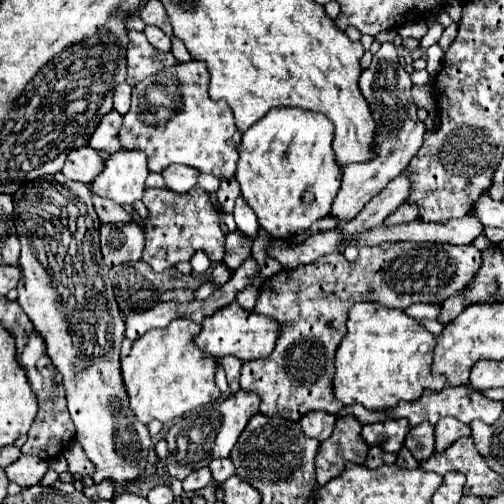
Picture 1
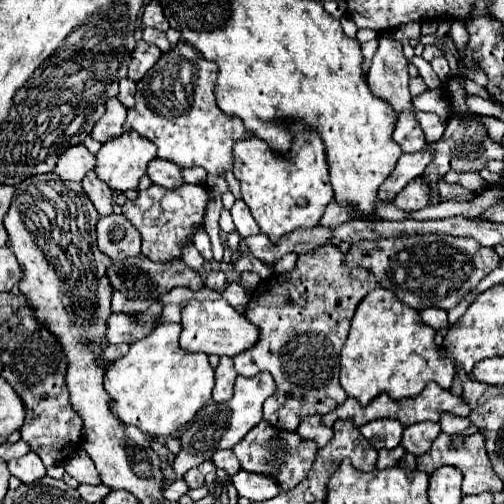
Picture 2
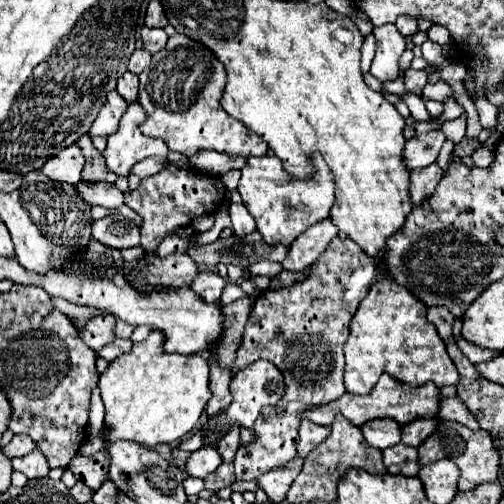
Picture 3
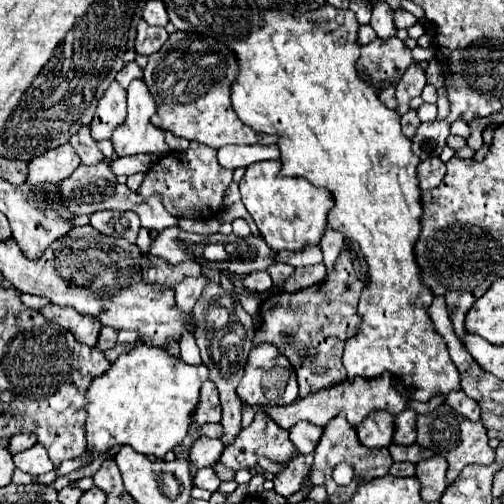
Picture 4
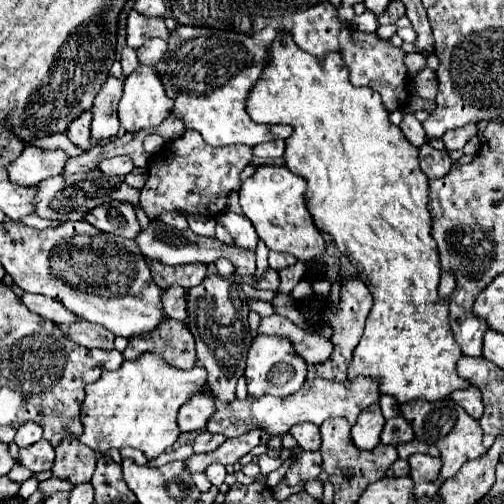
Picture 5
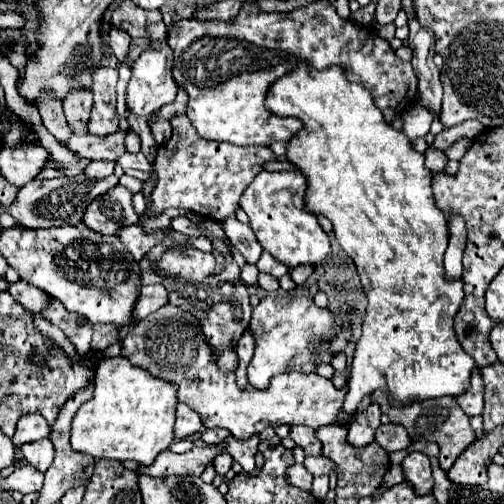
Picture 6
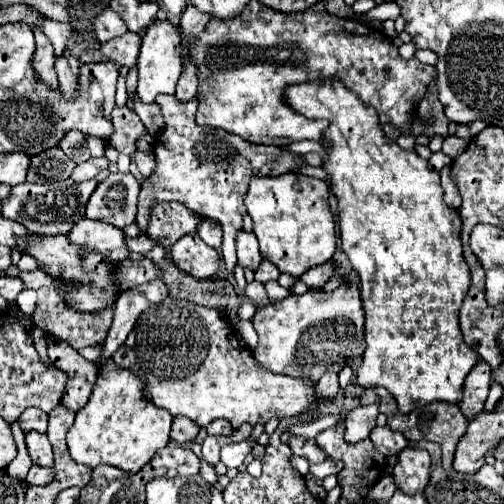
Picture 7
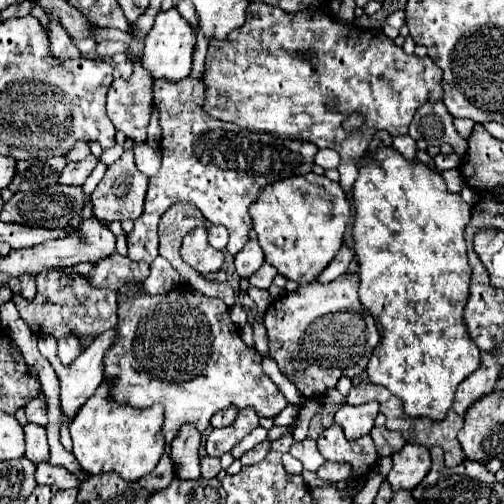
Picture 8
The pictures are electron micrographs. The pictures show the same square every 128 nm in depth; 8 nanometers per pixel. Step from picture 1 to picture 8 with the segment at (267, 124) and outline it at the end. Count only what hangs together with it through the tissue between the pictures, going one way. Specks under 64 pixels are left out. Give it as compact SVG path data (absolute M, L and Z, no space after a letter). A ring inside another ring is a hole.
M308 172L304 176L290 176L280 182L268 184L260 190L258 200L250 206L250 218L254 222L254 230L258 234L260 248L264 250L266 262L278 270L278 274L286 276L288 280L294 280L298 284L310 284L316 280L316 276L330 264L330 260L336 256L336 252L342 246L344 230L350 222L350 204L340 188L338 182L328 180L326 176Z

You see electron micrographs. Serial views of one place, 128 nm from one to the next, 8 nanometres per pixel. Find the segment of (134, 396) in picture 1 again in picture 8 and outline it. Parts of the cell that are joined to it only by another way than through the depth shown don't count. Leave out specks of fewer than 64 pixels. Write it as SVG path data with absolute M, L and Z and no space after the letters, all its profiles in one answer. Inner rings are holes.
M104 382L94 392L92 400L88 400L80 414L74 416L70 422L70 436L72 436L72 454L88 474L100 472L116 472L124 480L138 480L156 468L160 456L164 454L164 408L162 406L148 406L148 408L134 408L130 404L116 404L110 398L112 384Z

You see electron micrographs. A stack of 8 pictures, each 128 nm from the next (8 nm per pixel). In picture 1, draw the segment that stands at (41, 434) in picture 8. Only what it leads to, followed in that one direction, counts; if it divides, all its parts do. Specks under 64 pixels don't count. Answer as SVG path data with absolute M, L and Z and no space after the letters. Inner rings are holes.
M22 454L12 466L6 468L6 476L10 482L16 482L18 486L30 488L42 480L46 470L48 470L46 460L40 460L38 456Z

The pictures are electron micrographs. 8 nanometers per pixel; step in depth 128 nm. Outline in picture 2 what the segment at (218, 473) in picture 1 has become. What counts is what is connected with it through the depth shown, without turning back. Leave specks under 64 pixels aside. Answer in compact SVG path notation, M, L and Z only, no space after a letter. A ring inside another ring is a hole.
M224 450L224 452L216 452L216 456L212 456L212 462L216 464L216 468L222 468L228 472L228 476L234 476L240 470L240 464L234 456L232 450Z

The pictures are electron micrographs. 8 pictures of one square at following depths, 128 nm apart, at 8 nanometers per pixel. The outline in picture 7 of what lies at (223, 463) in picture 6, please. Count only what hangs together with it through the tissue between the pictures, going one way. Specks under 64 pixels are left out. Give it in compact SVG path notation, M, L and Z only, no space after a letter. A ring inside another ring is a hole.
M234 442L234 444L228 444L228 446L224 446L222 448L222 452L220 452L220 456L222 456L222 462L226 464L226 468L238 468L242 462L244 462L244 458L252 452L252 448L256 446L256 442Z

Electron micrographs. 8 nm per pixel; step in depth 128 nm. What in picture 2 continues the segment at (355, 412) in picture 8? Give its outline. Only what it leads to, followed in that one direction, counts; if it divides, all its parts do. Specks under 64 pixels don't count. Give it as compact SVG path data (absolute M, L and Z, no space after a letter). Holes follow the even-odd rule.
M374 420L372 424L364 424L360 428L362 436L374 446L374 448L396 448L400 444L404 426L398 420Z

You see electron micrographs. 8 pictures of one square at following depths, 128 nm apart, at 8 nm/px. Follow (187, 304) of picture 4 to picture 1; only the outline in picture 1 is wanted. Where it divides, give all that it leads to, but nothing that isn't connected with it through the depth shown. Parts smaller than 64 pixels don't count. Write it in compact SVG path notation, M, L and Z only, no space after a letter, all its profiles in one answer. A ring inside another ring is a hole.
M218 264L218 266L212 270L212 282L214 282L216 286L226 284L226 282L230 280L230 276L232 276L232 270L230 270L228 266L224 266L224 264Z

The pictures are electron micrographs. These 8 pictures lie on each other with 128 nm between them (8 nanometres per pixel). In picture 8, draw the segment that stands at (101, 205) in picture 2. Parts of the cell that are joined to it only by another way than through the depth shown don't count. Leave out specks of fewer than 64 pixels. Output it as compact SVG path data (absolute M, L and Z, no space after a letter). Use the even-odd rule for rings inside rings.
M50 20L50 52L56 60L70 60L70 58L78 58L80 52L78 48L72 46L72 38L70 34L56 22L56 20Z

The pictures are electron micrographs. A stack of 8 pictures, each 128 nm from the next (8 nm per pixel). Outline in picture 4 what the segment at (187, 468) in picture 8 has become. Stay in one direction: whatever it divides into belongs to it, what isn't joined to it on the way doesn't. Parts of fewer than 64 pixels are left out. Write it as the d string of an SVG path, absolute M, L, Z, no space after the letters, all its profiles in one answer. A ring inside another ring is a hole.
M212 380L204 382L202 392L200 392L200 404L194 412L192 422L194 424L206 424L206 422L218 422L222 416L222 406L218 398L218 388Z

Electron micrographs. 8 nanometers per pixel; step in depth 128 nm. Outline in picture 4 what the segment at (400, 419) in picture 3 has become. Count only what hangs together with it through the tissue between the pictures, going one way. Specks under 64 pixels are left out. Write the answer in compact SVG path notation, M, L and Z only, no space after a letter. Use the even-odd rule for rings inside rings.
M384 372L376 380L358 380L358 378L354 382L346 380L346 384L336 384L336 388L328 388L328 392L316 392L316 396L306 396L304 400L296 400L284 408L264 408L264 410L268 412L268 416L272 416L272 420L276 420L276 424L280 424L286 430L290 430L302 420L312 422L316 426L328 424L340 412L348 416L348 422L352 426L358 426L364 418L368 418L376 410L386 410L392 416L398 416L402 410L408 408L410 398L396 388L396 380L398 378L392 376L390 372Z

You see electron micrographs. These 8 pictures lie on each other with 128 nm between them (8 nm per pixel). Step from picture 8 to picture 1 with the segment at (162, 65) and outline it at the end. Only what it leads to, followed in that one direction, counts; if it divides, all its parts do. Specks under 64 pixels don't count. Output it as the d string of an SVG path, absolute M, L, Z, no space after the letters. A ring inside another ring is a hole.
M118 150L106 162L104 172L90 184L90 190L92 194L116 204L132 204L142 200L146 176L148 166L144 152Z

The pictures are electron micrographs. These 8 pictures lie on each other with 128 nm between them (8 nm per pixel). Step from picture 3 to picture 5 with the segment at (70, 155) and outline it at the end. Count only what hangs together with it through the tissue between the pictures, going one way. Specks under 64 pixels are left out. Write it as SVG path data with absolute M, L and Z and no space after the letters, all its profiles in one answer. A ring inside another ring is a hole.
M26 146L12 166L8 166L10 180L20 186L36 186L50 176L58 176L64 170L68 154L64 150L44 150Z

